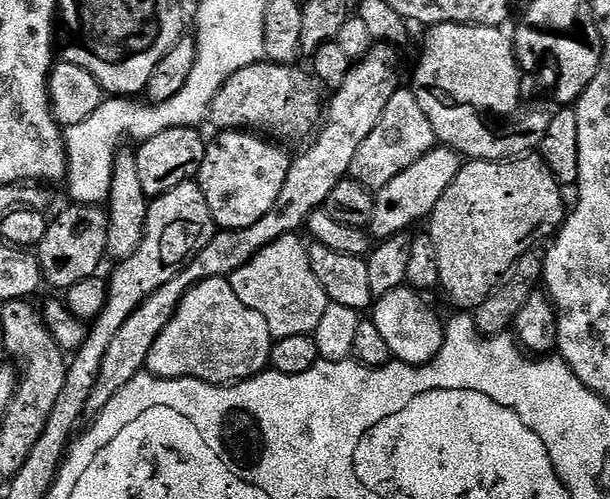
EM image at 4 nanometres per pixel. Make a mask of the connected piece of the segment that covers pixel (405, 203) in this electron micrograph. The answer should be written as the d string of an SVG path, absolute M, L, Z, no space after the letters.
M437 146L431 148L414 166L406 166L398 178L386 182L375 193L374 218L370 225L370 231L377 241L389 240L391 236L398 236L409 231L411 224L419 220L427 221L432 215L434 206L438 206L438 198L446 194L450 182L458 174L462 157L454 148Z

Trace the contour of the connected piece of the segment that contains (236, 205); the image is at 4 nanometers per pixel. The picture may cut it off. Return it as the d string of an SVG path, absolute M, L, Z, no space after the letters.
M224 130L219 135L216 141L208 144L208 153L204 156L198 177L200 189L206 198L206 206L210 206L210 214L217 229L231 230L254 226L254 222L258 222L258 218L263 218L265 214L270 214L270 206L278 202L278 194L282 194L282 186L286 186L286 174L290 170L293 157L287 156L280 149L283 147L279 143L248 130Z

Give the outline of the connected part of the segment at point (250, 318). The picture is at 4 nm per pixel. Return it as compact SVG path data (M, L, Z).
M210 278L184 295L174 318L170 318L166 330L158 334L150 350L146 372L157 380L190 378L227 386L265 371L272 358L273 343L266 318L258 310L250 310L234 294L231 279Z

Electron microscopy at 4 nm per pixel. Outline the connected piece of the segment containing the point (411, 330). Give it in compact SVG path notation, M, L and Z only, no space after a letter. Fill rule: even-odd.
M407 286L390 290L390 294L379 297L371 309L370 318L382 333L382 338L390 346L393 357L402 364L428 364L442 350L444 345L445 321L436 317L436 312L424 301L425 297L415 288Z

